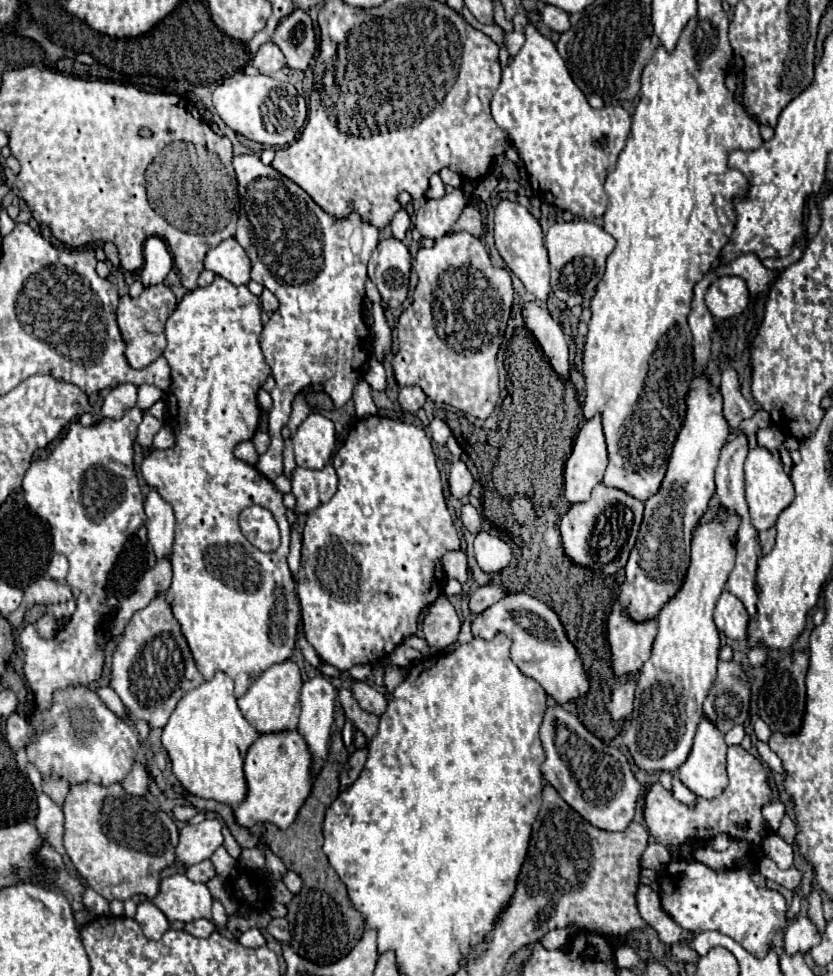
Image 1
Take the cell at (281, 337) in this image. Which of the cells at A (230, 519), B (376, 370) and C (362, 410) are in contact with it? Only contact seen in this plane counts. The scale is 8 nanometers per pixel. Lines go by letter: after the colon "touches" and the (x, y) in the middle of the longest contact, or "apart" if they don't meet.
A: touches (262, 351)
B: touches (364, 366)
C: touches (354, 385)

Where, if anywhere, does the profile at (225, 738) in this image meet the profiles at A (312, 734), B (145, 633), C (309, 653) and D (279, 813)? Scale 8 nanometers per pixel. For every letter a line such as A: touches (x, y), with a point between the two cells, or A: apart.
A: apart
B: touches (179, 701)
C: apart
D: touches (244, 773)

